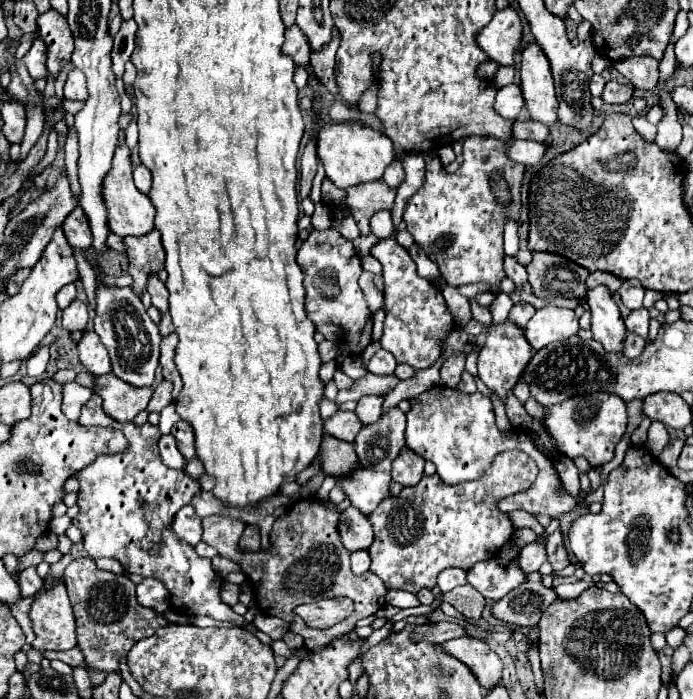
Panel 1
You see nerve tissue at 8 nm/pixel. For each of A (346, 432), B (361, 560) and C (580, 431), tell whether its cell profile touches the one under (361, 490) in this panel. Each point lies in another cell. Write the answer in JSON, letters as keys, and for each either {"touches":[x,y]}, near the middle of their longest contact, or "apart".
{"A":"apart","B":"apart","C":"apart"}

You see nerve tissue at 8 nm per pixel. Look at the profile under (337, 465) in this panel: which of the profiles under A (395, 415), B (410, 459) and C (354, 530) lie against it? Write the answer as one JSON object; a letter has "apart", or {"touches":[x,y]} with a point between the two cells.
{"A":{"touches":[355,452]},"B":"apart","C":"apart"}

